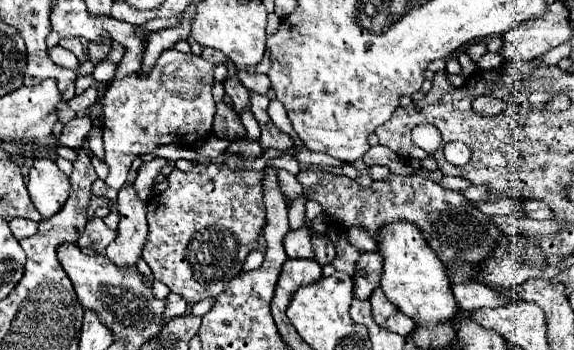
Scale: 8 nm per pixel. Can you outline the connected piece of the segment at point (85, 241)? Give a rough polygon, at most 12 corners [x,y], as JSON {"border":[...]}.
{"border":[[94,217],[82,231],[78,245],[94,253],[104,253],[104,247],[116,233]]}

